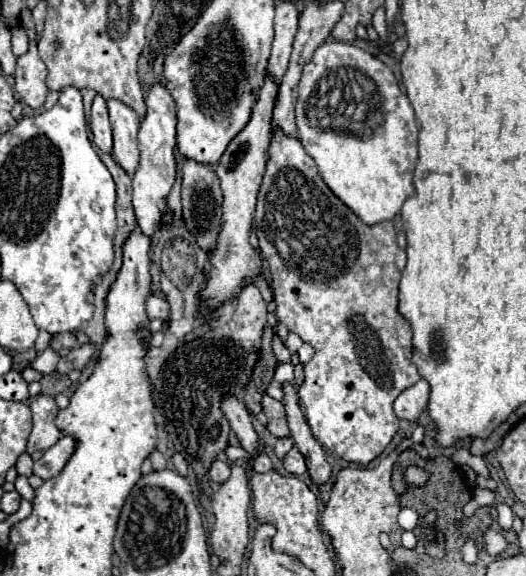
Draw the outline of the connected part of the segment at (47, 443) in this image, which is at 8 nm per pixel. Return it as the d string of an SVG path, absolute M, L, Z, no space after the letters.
M41 393L39 397L35 397L31 401L31 411L33 411L33 431L31 431L29 443L27 443L29 455L37 449L47 451L61 437L61 431L55 425L55 415L59 409L57 409L53 397Z

